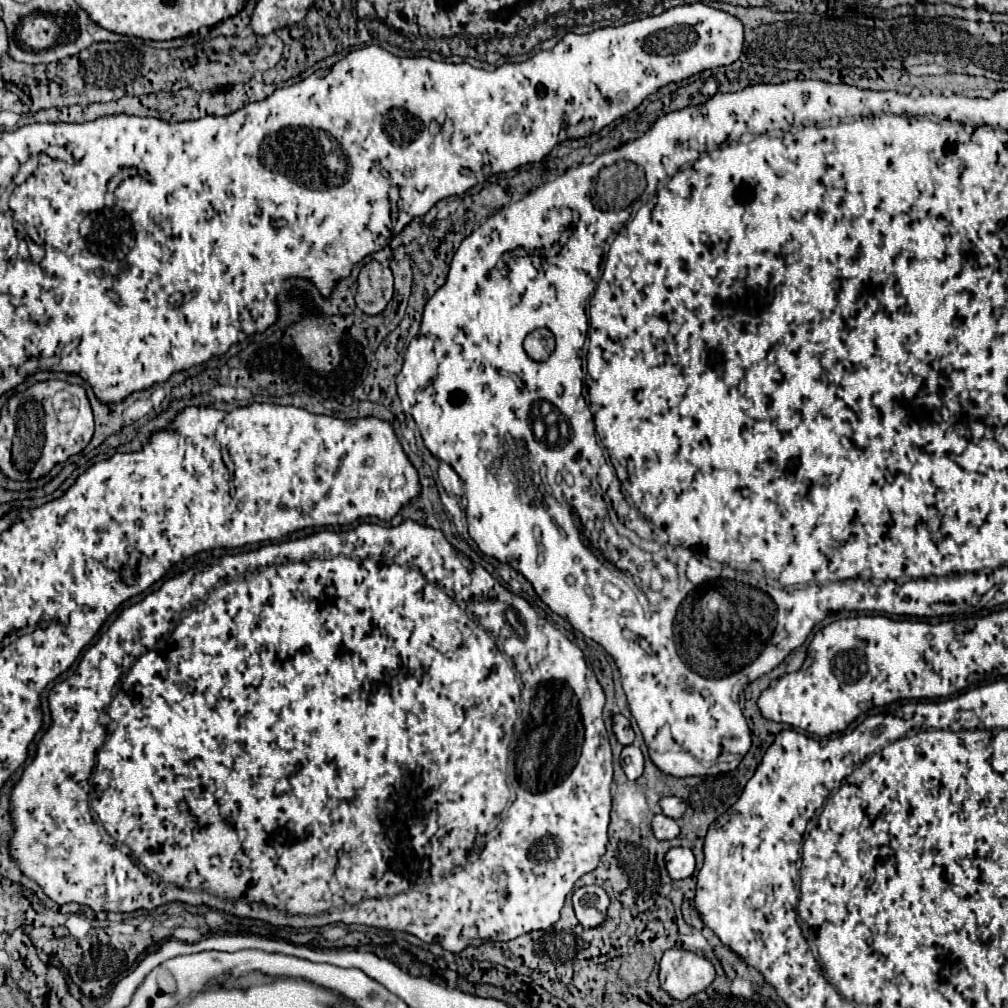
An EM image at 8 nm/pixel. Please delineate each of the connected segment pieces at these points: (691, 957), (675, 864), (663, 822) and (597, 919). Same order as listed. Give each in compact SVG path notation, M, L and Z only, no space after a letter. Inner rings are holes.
M668 949L660 961L660 983L674 999L682 1001L706 989L716 977L714 965L694 951Z
M674 847L666 853L666 869L672 879L686 879L694 873L696 861L690 849L686 847Z
M658 813L658 815L654 815L654 819L652 819L652 831L654 831L654 835L658 837L658 839L674 839L674 837L678 837L678 833L680 833L680 827L678 827L678 823L674 821L674 819L670 819L670 817L666 817L664 813Z
M598 885L576 889L572 895L572 903L574 903L576 917L584 929L600 927L604 923L604 919L608 917L606 911L610 905L610 897Z

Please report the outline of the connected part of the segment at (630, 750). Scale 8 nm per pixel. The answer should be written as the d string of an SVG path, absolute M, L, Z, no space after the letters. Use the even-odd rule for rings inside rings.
M634 745L624 747L624 751L620 755L620 765L622 765L628 779L632 779L632 781L638 779L642 775L642 771L644 771L644 755L642 755L642 751L638 747L634 747Z

